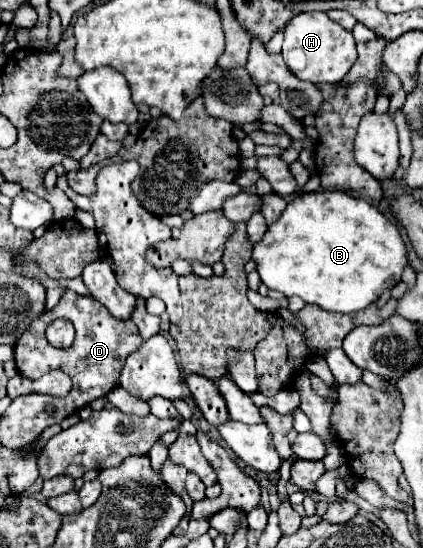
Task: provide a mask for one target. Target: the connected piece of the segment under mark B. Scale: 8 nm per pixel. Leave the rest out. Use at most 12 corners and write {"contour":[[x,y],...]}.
{"contour":[[346,191],[296,195],[252,245],[268,289],[354,313],[406,243]]}

